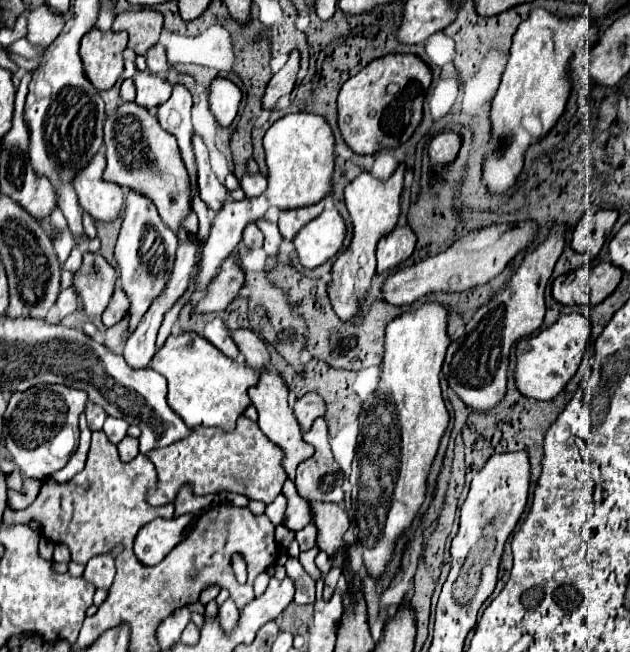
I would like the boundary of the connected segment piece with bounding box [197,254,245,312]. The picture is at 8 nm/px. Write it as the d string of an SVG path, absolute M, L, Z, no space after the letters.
M231 254L219 268L217 278L209 284L205 296L197 302L197 312L219 312L239 296L245 284L245 272L237 262L237 254Z

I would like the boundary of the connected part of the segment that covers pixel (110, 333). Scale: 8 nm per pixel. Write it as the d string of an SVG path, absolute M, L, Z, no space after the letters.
M125 316L114 326L107 329L104 339L104 344L107 348L114 349L121 344L125 344L126 339L122 339L122 337L124 337L128 329L128 321L129 317Z

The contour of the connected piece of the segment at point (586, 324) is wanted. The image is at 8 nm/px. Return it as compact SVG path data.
M571 312L561 316L551 328L541 330L537 336L521 340L517 344L517 368L515 368L517 388L529 398L537 400L555 398L577 374L589 338L591 338L591 322L583 314Z

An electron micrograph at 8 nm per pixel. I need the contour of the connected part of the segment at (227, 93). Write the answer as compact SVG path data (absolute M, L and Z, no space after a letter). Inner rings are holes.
M213 78L211 86L209 86L209 108L215 116L215 120L223 126L229 128L231 122L237 116L239 104L241 104L241 90L227 78Z

